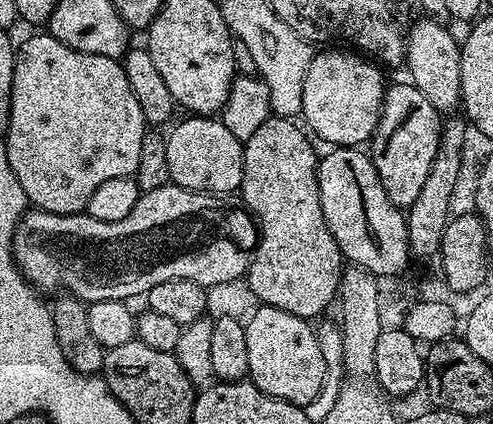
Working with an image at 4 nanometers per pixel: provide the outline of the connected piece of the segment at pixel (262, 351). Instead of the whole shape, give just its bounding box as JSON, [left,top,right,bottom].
[243,304,325,408]

